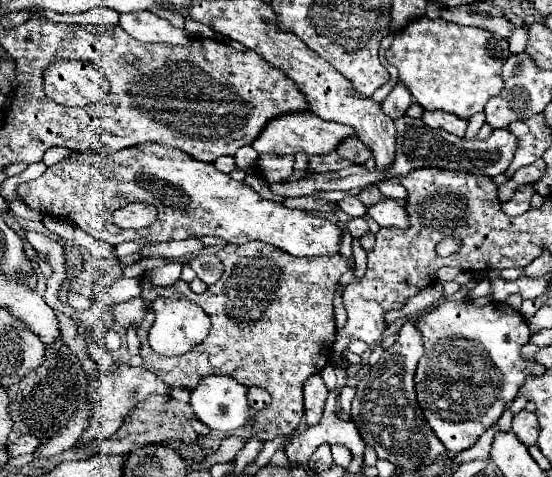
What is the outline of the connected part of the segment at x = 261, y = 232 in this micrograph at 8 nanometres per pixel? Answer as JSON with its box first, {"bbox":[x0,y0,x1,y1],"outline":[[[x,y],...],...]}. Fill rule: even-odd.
{"bbox":[17,144,343,256],"outline":[[[137,144],[119,152],[75,152],[61,162],[49,166],[43,176],[19,184],[17,192],[21,200],[35,210],[41,210],[47,216],[65,220],[69,224],[79,226],[87,234],[119,244],[125,240],[135,240],[135,238],[147,238],[153,242],[165,242],[165,240],[185,240],[191,236],[217,236],[223,238],[225,242],[231,244],[245,244],[251,240],[261,240],[269,242],[291,256],[333,256],[339,254],[341,250],[341,240],[343,240],[343,230],[319,216],[313,216],[303,210],[289,210],[279,202],[263,200],[253,188],[245,186],[243,182],[235,182],[229,174],[219,172],[211,162],[199,162],[193,160],[193,156],[187,156],[181,150],[161,146],[161,144]],[[129,202],[149,202],[157,206],[159,214],[153,226],[145,230],[123,230],[119,226],[113,226],[109,216],[113,210],[119,206],[125,206]]]}

